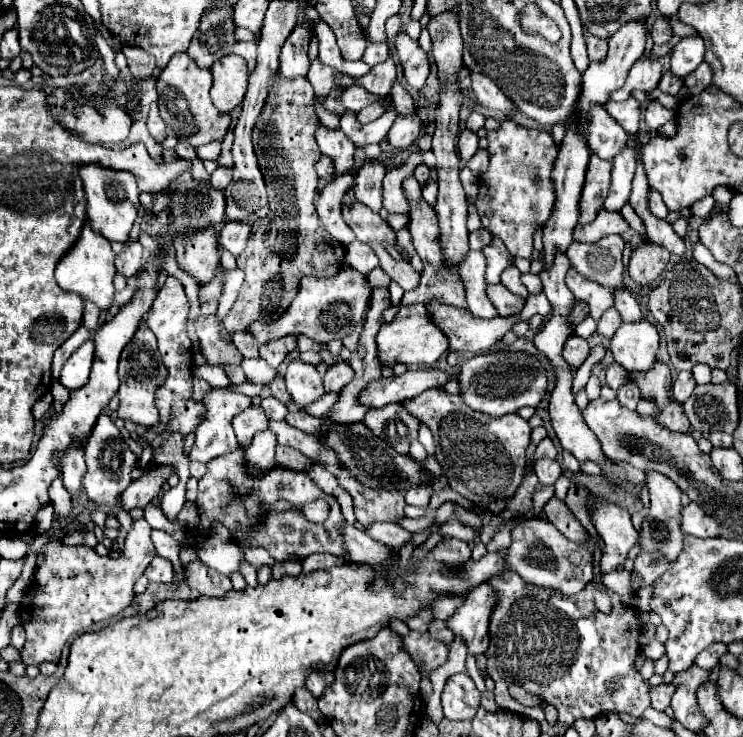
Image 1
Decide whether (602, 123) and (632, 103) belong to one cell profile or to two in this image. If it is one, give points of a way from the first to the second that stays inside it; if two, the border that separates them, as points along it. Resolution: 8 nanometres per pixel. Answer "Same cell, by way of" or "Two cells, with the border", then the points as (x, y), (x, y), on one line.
Two cells, with the border (604, 105), (606, 112), (630, 136)

